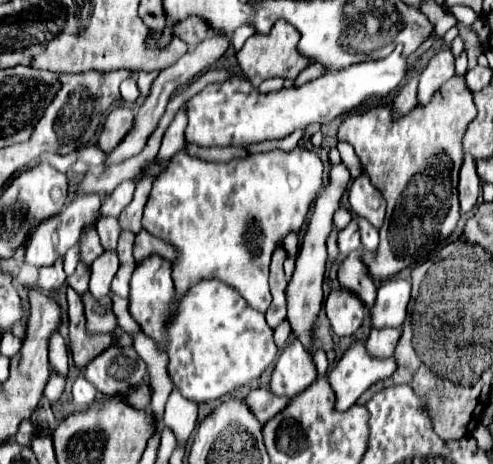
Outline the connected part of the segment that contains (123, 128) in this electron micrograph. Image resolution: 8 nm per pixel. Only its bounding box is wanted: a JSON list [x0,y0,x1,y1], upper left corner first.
[98,105,134,153]

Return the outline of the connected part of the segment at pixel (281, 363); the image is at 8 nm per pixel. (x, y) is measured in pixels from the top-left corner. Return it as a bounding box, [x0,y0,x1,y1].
[270,341,316,399]

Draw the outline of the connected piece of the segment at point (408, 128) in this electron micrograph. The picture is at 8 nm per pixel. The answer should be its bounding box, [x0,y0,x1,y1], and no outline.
[338,75,476,281]

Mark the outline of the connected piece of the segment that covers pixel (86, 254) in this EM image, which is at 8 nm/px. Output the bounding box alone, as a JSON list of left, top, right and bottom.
[80,231,104,265]

